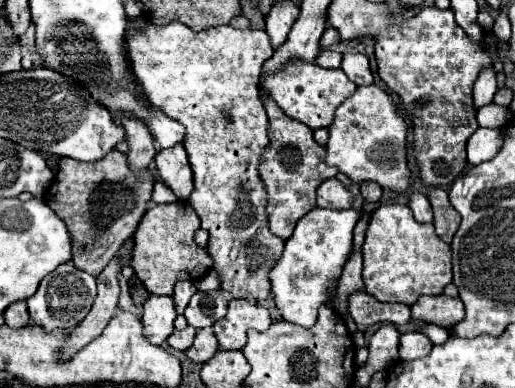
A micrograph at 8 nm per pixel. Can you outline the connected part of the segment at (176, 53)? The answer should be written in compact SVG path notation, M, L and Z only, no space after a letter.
M143 16L131 20L125 34L127 56L131 70L137 76L147 100L165 112L169 118L181 122L187 130L185 152L193 170L195 188L189 196L189 204L201 220L201 228L209 232L207 250L213 258L213 268L221 276L221 290L233 294L233 298L245 298L251 294L257 300L269 296L271 280L269 272L283 254L285 240L269 230L267 220L267 190L259 176L261 158L269 146L267 138L267 112L263 108L259 92L261 66L273 56L269 36L265 30L237 30L229 24L211 26L201 32L173 20L169 24L153 24Z

